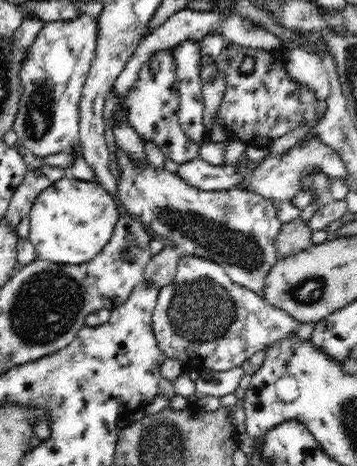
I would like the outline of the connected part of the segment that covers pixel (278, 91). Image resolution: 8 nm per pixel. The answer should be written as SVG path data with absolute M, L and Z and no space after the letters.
M228 43L226 53L232 59L228 59L230 67L226 69L226 91L224 91L222 105L218 107L218 111L215 113L215 123L228 129L230 136L248 145L269 147L275 139L286 135L288 131L292 131L296 127L300 127L302 123L314 125L314 123L320 121L320 115L316 110L317 98L306 85L298 83L298 81L294 81L289 77L283 63L283 51L276 55L272 51Z

